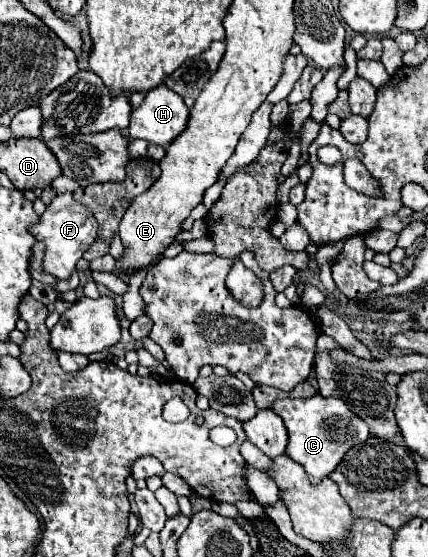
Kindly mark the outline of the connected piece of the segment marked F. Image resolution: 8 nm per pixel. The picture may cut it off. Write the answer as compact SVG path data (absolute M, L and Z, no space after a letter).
M64 192L64 194L58 194L52 198L52 202L46 206L40 220L34 226L30 226L28 230L36 240L44 242L44 246L46 246L44 258L42 258L42 268L48 274L56 276L58 280L66 280L76 270L76 262L82 258L84 250L94 242L98 224L94 222L94 216L90 214L90 210L86 210L86 206L74 202L70 192Z

